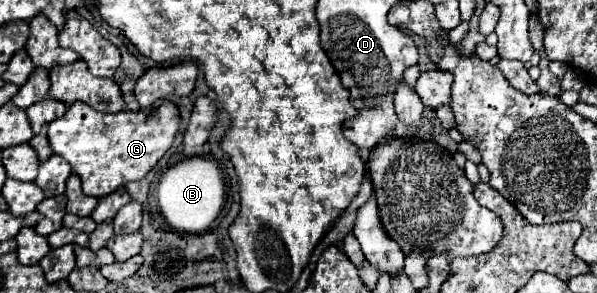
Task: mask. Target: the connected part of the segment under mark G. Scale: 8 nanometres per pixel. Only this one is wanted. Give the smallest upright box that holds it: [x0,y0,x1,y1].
[48,100,180,198]

